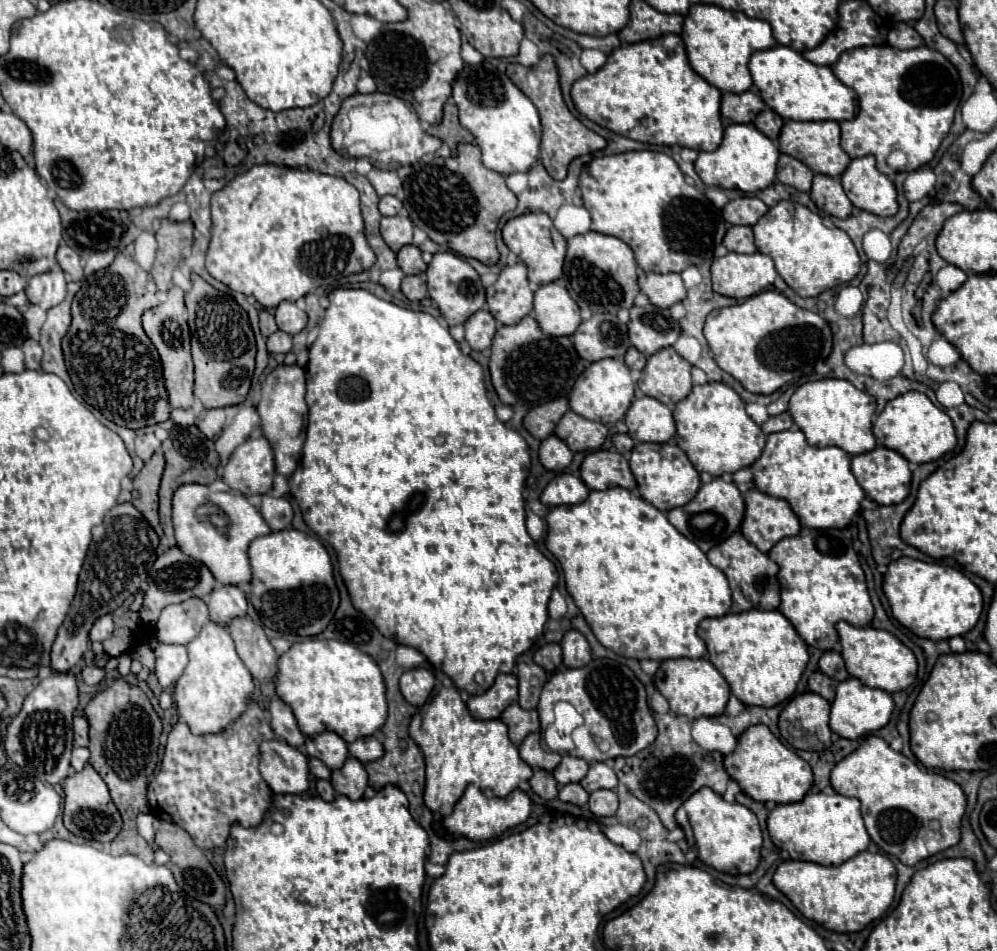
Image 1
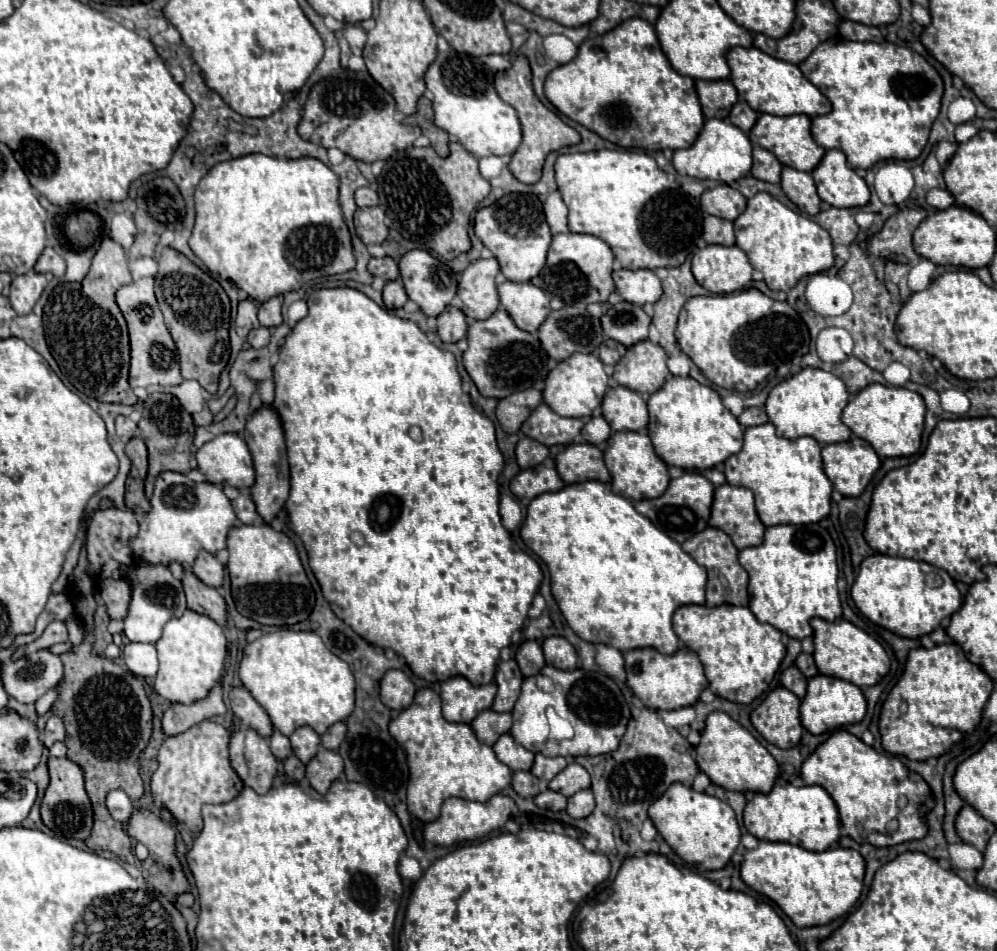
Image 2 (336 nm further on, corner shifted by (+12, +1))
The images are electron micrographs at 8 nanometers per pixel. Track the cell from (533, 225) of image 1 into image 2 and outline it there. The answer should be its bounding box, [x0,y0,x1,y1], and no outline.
[474,194,552,282]

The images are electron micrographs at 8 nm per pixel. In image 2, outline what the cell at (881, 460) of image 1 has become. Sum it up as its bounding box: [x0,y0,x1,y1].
[822,436,880,496]

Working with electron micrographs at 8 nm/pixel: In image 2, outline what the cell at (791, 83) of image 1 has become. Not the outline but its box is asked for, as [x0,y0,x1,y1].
[726,46,832,116]

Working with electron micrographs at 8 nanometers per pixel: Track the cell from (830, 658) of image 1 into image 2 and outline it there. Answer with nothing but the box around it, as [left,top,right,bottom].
[796,652,818,678]

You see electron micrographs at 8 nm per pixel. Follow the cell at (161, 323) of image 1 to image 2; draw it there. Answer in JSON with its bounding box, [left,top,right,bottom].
[116,278,182,386]

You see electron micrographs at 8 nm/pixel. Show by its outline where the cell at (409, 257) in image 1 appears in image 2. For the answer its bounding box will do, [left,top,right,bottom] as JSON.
[368,256,400,280]

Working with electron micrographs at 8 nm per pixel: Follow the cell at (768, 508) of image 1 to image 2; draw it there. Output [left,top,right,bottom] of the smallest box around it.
[708,484,766,550]

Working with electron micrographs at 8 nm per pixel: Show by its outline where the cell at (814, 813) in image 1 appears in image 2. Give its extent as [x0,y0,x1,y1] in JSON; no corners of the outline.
[744,784,840,852]

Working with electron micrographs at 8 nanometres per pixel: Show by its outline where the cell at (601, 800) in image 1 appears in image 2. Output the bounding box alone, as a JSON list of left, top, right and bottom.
[566,790,594,818]

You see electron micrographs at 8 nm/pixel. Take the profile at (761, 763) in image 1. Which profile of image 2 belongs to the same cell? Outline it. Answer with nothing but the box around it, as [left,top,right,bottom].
[694,712,778,792]

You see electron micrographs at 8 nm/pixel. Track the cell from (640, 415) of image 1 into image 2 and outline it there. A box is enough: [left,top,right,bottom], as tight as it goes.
[602,386,648,432]

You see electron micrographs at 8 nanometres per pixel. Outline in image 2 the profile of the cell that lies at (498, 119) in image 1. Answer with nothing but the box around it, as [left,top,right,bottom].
[424,50,522,158]

